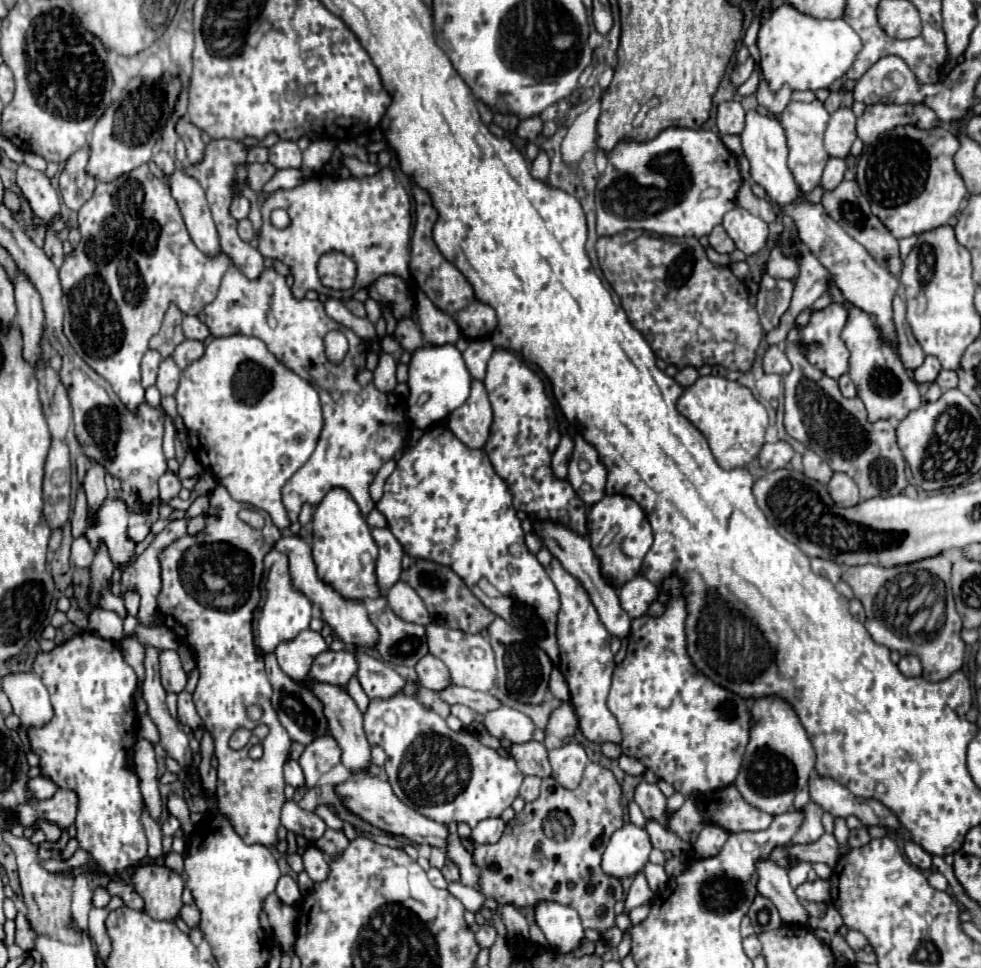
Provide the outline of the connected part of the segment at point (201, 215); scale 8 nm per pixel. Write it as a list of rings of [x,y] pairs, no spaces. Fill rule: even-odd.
[[[190,175],[172,181],[170,187],[172,187],[172,195],[180,201],[178,207],[194,245],[208,255],[216,255],[220,251],[220,241],[216,237],[216,225],[212,221],[204,189],[200,185],[196,187]]]

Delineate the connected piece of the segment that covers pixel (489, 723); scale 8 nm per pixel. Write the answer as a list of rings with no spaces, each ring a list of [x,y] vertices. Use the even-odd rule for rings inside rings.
[[[500,707],[486,715],[484,727],[490,735],[498,739],[508,739],[510,743],[528,743],[536,725],[528,715],[512,707]]]

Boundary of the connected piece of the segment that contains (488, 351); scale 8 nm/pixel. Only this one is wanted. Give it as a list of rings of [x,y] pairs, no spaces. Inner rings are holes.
[[[472,341],[468,345],[468,349],[462,353],[466,365],[468,365],[468,371],[474,379],[482,379],[484,373],[486,373],[486,363],[490,359],[494,351],[494,345],[490,341]]]

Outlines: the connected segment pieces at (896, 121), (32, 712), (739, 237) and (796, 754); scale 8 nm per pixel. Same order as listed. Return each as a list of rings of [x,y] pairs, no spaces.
[[[868,105],[856,123],[858,137],[870,145],[898,125],[910,123],[912,105]]]
[[[12,673],[2,681],[2,691],[8,695],[14,713],[24,727],[42,727],[54,717],[48,691],[34,673]]]
[[[734,207],[724,215],[724,229],[744,255],[758,253],[768,241],[768,223],[754,217],[742,207]]]
[[[758,699],[750,713],[750,741],[742,757],[742,767],[734,779],[734,787],[748,805],[770,815],[780,815],[792,807],[796,791],[806,787],[816,753],[798,715],[784,699]]]

